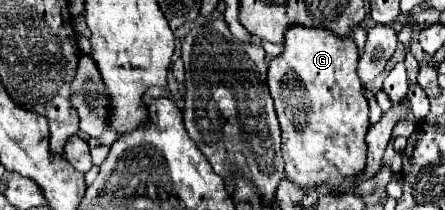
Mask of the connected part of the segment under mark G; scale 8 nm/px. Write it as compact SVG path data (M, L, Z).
M290 27L284 41L284 53L274 57L268 67L268 87L274 99L276 115L282 129L282 155L286 163L286 179L300 189L326 189L328 193L352 193L358 185L358 175L366 167L366 131L368 131L368 101L362 81L356 73L358 47L346 37L340 39L326 29Z

